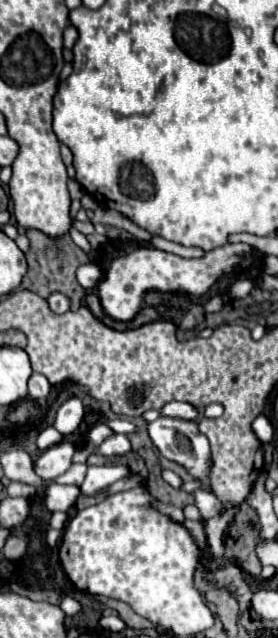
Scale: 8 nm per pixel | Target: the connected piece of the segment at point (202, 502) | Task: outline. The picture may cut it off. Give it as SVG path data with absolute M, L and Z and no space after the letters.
M198 490L198 492L194 492L194 498L196 498L196 506L202 514L202 520L208 520L208 518L216 516L222 510L222 502L214 494Z

